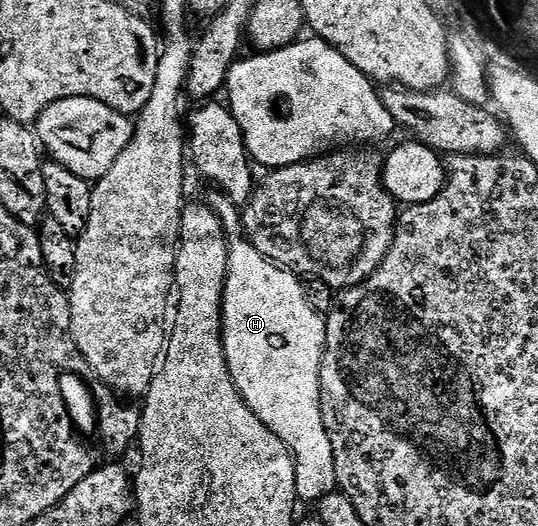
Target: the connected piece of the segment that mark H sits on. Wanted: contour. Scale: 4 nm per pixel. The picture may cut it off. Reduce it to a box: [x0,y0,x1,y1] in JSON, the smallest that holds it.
[212,194,338,502]

